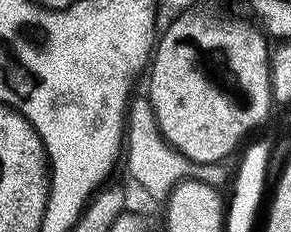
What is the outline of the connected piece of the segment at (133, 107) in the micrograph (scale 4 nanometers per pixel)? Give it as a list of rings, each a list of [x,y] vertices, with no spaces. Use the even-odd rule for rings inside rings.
[[[146,96],[132,97],[127,108],[127,121],[125,123],[125,162],[131,178],[151,198],[165,200],[173,192],[173,188],[189,178],[195,178],[213,187],[219,182],[228,181],[229,174],[219,164],[199,164],[189,161],[181,152],[177,152],[165,140],[159,131],[155,113],[151,107],[151,99]]]

